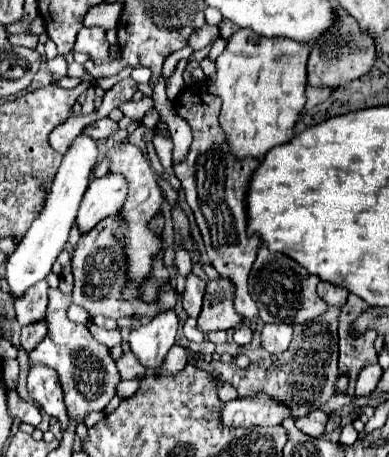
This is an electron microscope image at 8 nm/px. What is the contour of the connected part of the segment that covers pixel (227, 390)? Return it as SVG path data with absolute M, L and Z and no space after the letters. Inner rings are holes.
M211 372L211 376L213 376L213 380L221 386L221 388L219 388L219 400L221 400L221 402L227 402L227 400L235 400L235 398L237 398L237 392L235 392L235 388L233 388L229 382L221 380L221 378L215 376L213 372Z

